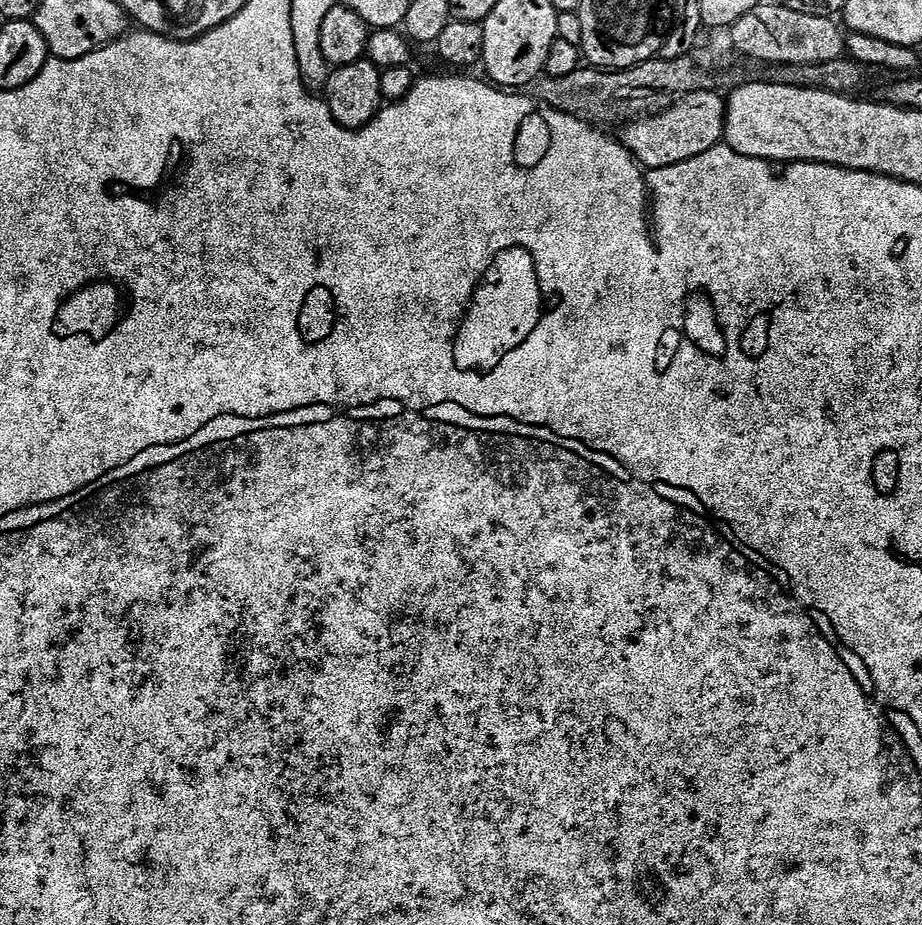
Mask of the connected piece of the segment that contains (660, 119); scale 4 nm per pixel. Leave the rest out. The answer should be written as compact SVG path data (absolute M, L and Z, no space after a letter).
M719 91L691 92L675 100L656 116L644 116L641 120L623 125L621 132L624 133L619 133L618 139L645 169L681 164L690 158L698 158L698 154L706 154L706 150L721 143L724 136L725 103L725 97Z

